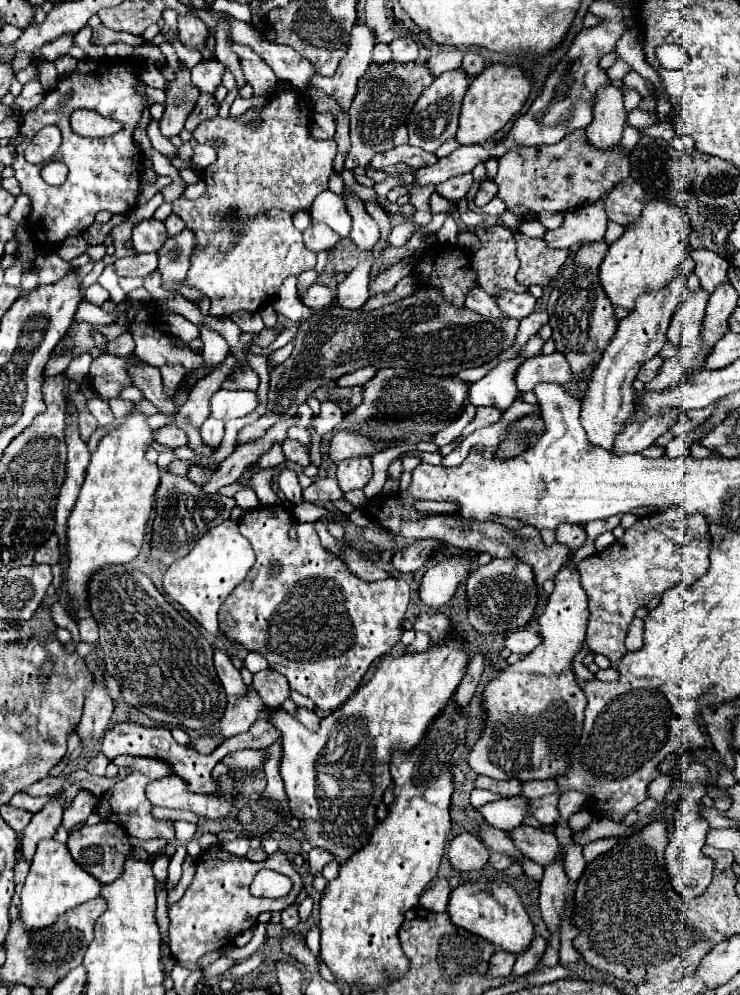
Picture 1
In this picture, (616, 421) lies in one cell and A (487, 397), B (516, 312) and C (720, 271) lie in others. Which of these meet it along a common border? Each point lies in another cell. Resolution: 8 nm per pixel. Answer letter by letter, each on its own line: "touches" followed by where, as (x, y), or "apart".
A: apart
B: apart
C: touches (693, 261)

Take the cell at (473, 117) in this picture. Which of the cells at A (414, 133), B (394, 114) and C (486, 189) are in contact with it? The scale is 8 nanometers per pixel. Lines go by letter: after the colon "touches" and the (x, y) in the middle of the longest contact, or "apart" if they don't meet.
A: touches (460, 107)
B: apart
C: apart

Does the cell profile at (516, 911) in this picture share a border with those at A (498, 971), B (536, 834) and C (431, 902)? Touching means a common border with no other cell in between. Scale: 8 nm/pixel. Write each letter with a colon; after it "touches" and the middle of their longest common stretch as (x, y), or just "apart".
A: touches (507, 951)
B: apart
C: touches (448, 900)

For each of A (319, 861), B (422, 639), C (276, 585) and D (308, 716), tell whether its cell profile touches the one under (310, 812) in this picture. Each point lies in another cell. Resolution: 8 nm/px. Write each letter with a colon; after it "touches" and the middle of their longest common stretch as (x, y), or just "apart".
A: touches (326, 849)
B: touches (417, 652)
C: touches (347, 700)
D: touches (305, 726)

